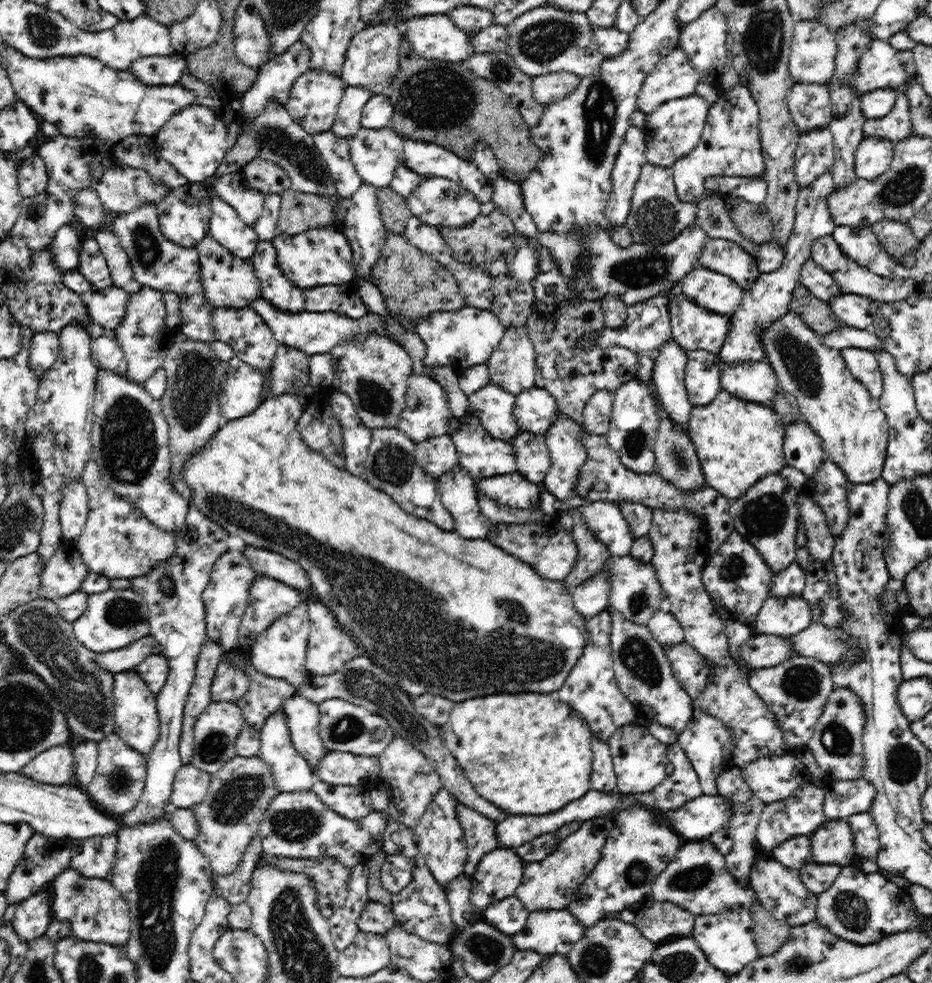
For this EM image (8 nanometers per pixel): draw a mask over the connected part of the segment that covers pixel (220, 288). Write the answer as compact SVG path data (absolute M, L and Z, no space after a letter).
M208 232L195 249L199 252L200 276L202 279L202 290L208 302L214 307L244 308L261 297L260 283L254 272L252 259L239 259L227 248L224 248Z

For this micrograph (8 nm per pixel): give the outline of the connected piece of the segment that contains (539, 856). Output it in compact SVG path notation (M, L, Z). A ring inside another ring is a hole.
M574 820L574 822L564 824L559 830L547 832L533 840L525 842L525 844L518 846L514 852L524 862L541 862L544 858L550 857L557 850L560 842L565 840L573 832L576 832L580 828L580 825L580 820Z

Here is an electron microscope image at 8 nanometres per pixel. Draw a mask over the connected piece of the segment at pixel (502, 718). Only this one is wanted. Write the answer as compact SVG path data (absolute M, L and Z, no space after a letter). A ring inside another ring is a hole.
M536 692L498 694L498 696L486 696L486 698L474 698L457 703L450 713L446 728L441 730L441 739L446 748L455 756L457 763L463 768L467 779L473 784L474 790L490 801L494 806L502 809L509 815L545 815L546 813L563 809L565 804L573 800L581 799L590 788L590 775L592 772L592 737L586 718L570 708L570 705L561 700L554 700L551 693L536 694Z

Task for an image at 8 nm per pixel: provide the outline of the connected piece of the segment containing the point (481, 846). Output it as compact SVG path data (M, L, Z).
M456 803L457 819L460 821L465 840L468 844L468 860L464 876L470 878L477 865L486 854L502 848L495 834L496 821L467 807L464 803Z

